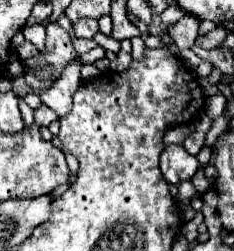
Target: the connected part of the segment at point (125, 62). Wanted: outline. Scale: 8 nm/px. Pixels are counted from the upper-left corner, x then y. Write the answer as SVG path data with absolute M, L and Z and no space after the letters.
M122 40L122 42L120 42L118 58L116 58L116 62L112 62L110 66L112 66L112 70L122 72L122 70L126 70L126 68L130 66L130 62L132 62L132 56L130 56L130 40Z

